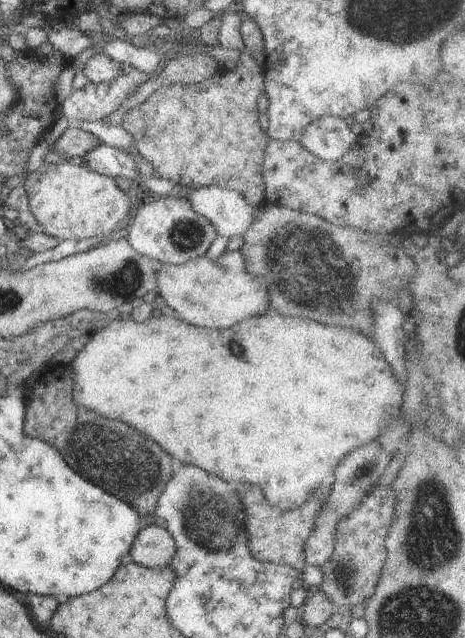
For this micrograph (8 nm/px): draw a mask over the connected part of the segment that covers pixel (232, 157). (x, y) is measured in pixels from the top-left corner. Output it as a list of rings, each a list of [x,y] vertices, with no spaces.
[[[247,49],[241,51],[242,60],[238,63],[238,66],[233,72],[228,72],[226,69],[217,69],[217,71],[198,84],[187,85],[169,85],[167,83],[161,83],[158,88],[148,99],[142,104],[135,105],[134,108],[125,108],[125,113],[122,117],[121,127],[133,138],[134,147],[139,156],[143,157],[144,161],[148,161],[153,169],[153,177],[169,179],[169,181],[175,181],[179,185],[185,185],[190,189],[200,188],[203,186],[219,186],[220,188],[235,190],[239,192],[252,206],[258,207],[265,202],[264,199],[264,181],[262,178],[262,165],[268,148],[270,138],[268,133],[261,128],[258,121],[258,109],[257,109],[257,97],[264,91],[264,71],[261,63],[261,59],[253,57]]]

